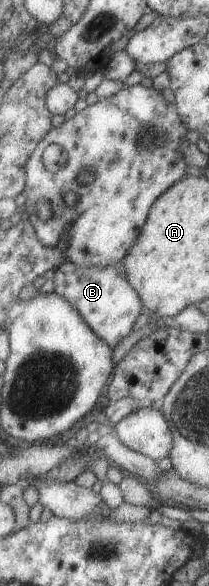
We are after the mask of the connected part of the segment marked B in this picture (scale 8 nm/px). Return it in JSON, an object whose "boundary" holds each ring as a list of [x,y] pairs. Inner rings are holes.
{"boundary":[[[67,262],[55,271],[53,278],[55,292],[66,297],[78,309],[90,329],[94,329],[94,333],[102,337],[112,349],[132,333],[144,306],[138,291],[129,281],[124,265],[122,262],[108,267],[78,267],[76,263]]]}

